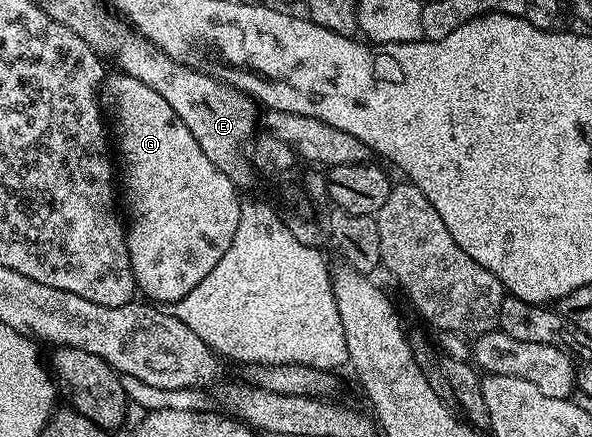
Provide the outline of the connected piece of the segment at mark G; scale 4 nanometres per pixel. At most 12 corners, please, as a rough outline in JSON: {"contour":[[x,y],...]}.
{"contour":[[121,72],[118,137],[134,285],[172,304],[240,224],[235,179],[160,92]]}

